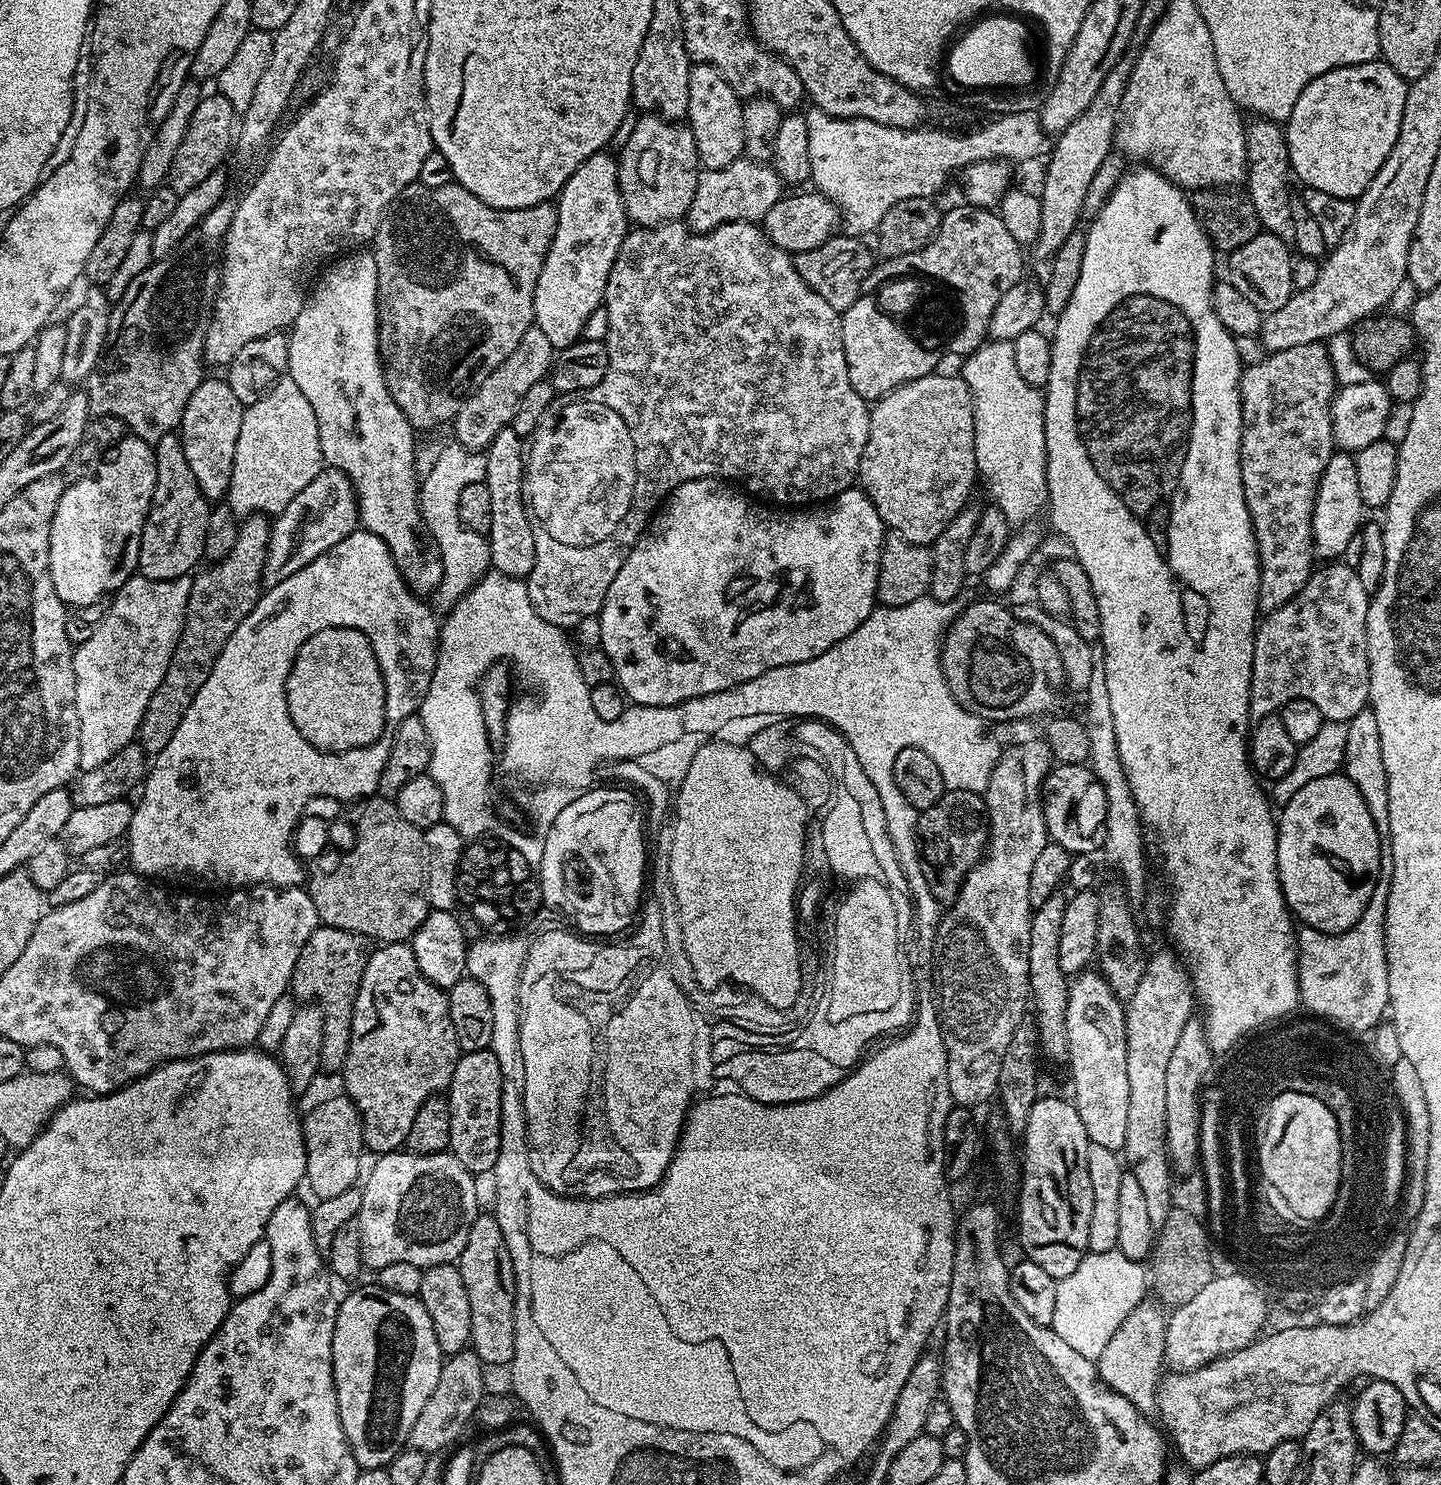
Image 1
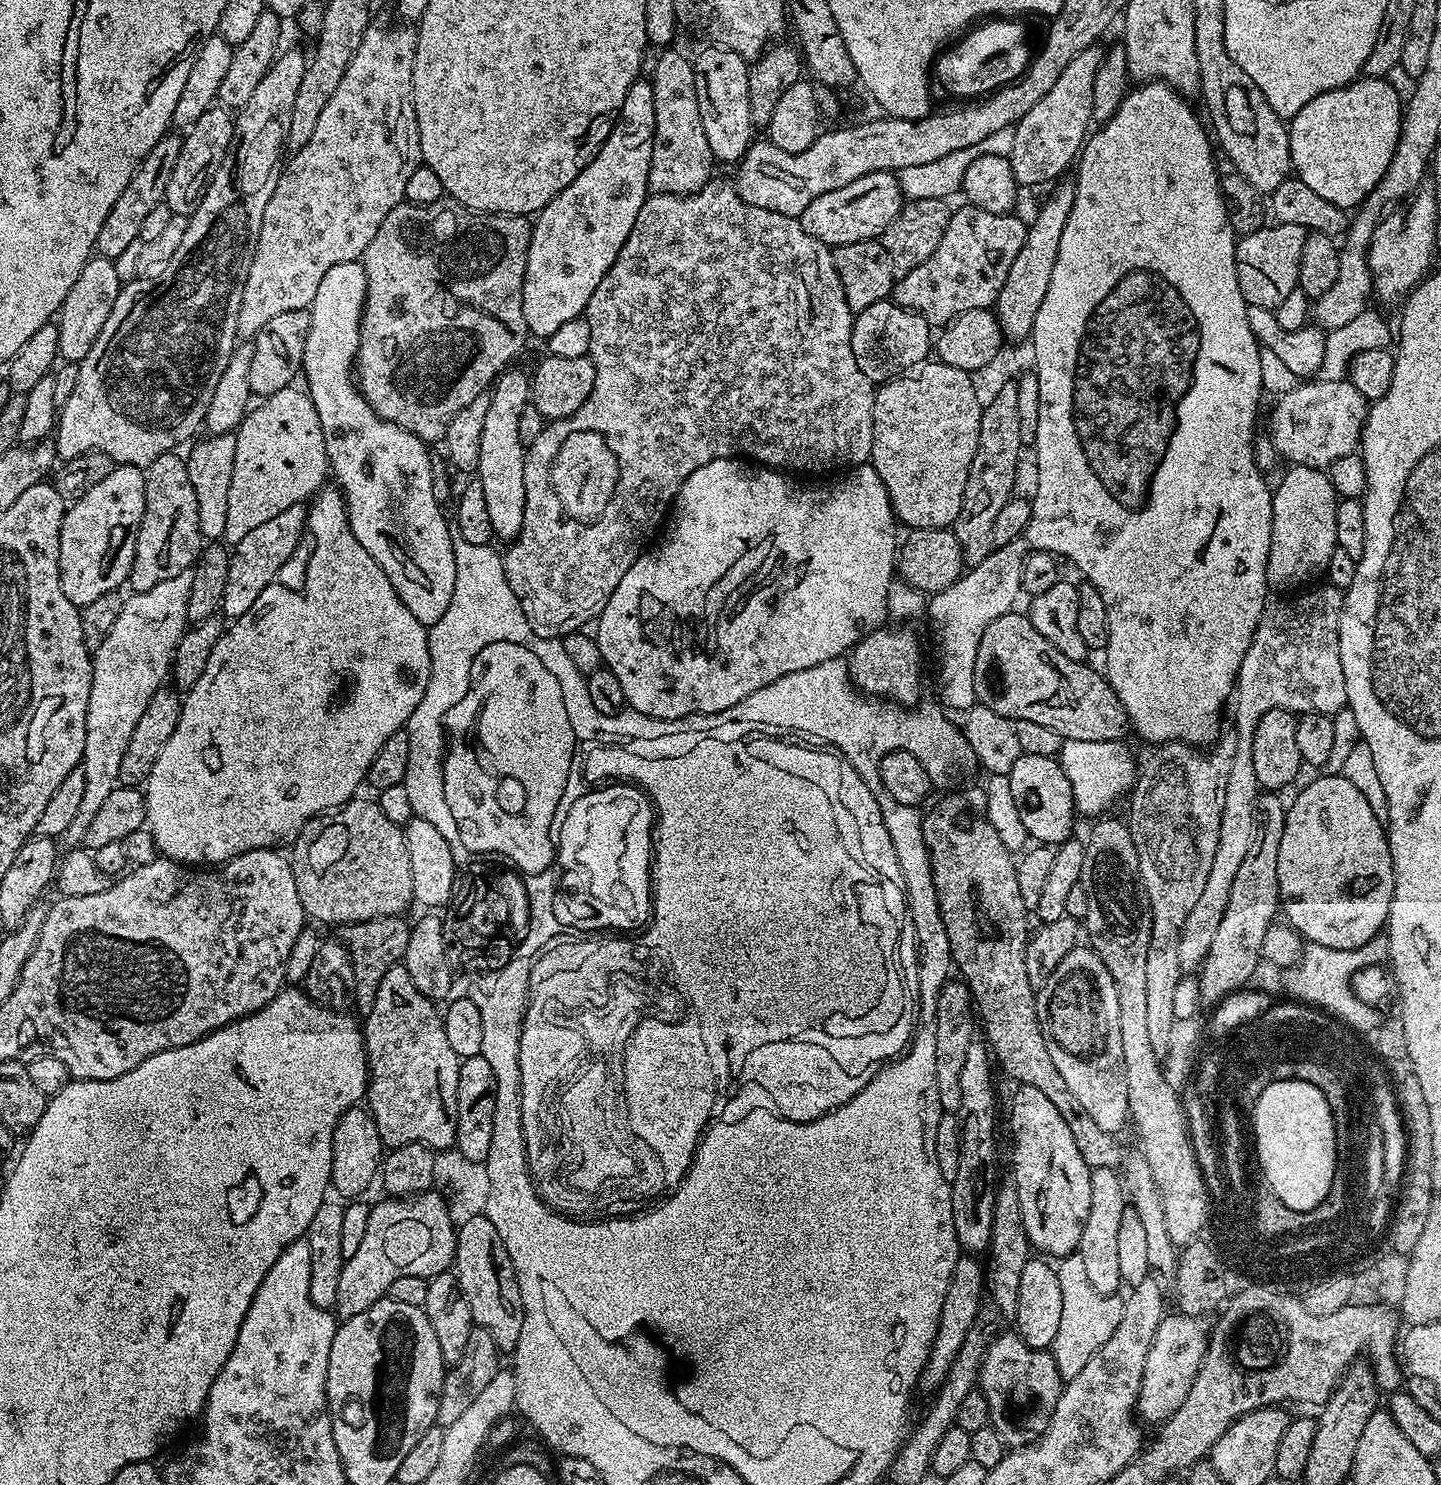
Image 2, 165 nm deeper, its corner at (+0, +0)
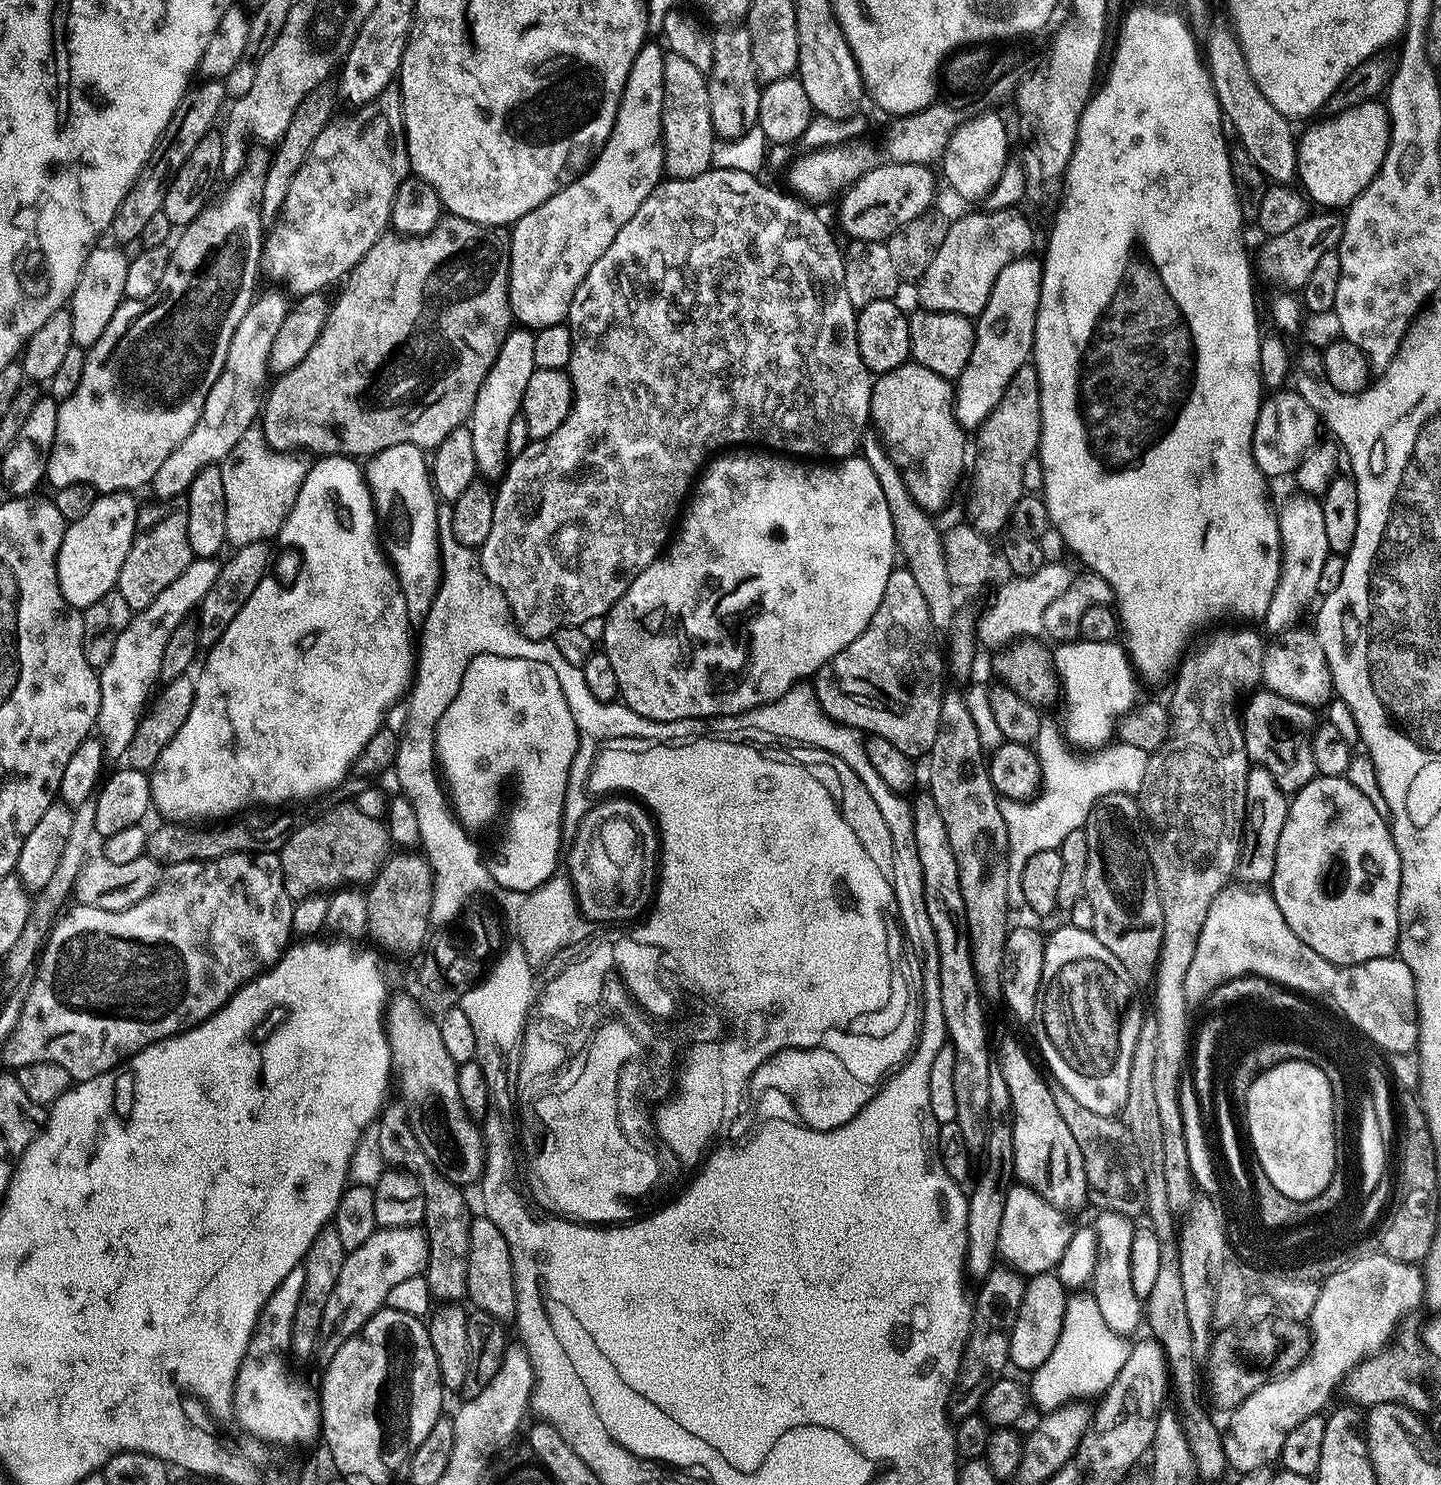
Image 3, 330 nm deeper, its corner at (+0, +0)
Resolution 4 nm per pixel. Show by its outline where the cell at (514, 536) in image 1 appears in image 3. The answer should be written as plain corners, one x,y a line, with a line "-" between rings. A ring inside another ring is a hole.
523,326
513,327
498,350
498,358
494,358
494,366
490,366
478,390
472,414
466,421
468,432
472,435
476,471
489,481
496,482
503,477
510,422
520,412
520,403
526,394
526,382
530,382
530,374
535,368
533,333

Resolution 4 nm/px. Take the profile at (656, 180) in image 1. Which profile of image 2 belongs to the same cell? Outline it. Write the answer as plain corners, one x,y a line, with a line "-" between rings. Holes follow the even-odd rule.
664,50
652,68
650,83
654,90
654,138
652,139
652,157
648,171
648,186
653,193
661,196
688,196
698,192
713,179
712,164
714,157
710,150
710,142
706,142
706,130
702,130
702,114
698,110
698,94
696,93
696,69
693,61
688,60
680,52

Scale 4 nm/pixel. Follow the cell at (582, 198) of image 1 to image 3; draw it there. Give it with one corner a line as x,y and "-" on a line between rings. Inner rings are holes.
646,42
634,58
634,66
626,78
618,114
610,138
601,146
595,160
584,172
571,180
565,188
560,188
550,199
542,202
530,214
526,214
510,228
508,249
510,250
510,270
508,271
508,301
512,307
512,318
517,325
529,330
539,330
546,326
565,323
568,319
570,302
574,290
586,278
590,266
606,254
606,246
614,242
618,230
634,218
634,210
646,202
665,175
664,170
664,131
662,130
662,102
664,101
664,83
662,66
665,49
653,42

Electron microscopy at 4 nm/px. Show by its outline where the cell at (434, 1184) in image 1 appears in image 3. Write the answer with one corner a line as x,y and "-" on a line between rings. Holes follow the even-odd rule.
377,1227
370,1238
358,1250
347,1253
342,1262
342,1270
338,1274
338,1282
334,1282
334,1290
330,1293
330,1302
326,1302
326,1310
322,1310
322,1326
320,1327
320,1338
314,1353
315,1359
327,1362
334,1358
338,1346
346,1342
363,1328
364,1323
370,1317
379,1312
386,1305
386,1294
390,1289
411,1276
418,1276
428,1267
428,1237
424,1235
419,1227
415,1228
381,1228

